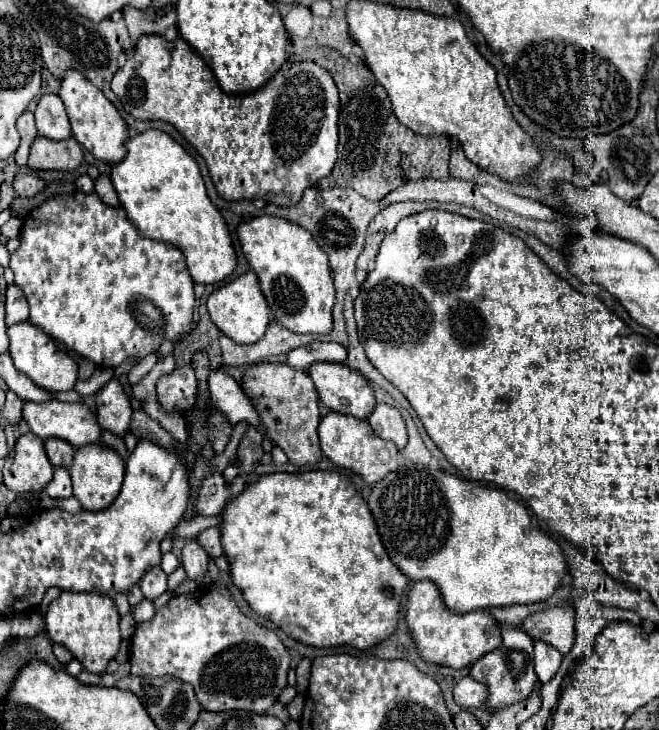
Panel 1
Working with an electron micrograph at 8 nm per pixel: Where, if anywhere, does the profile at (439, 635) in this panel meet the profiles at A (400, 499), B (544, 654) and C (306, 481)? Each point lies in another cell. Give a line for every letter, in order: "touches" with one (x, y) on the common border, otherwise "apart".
A: touches (444, 601)
B: apart
C: touches (405, 604)

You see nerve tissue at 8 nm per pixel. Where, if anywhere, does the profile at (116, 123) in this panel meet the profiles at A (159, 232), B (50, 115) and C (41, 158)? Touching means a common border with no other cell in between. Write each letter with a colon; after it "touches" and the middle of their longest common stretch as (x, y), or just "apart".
A: touches (125, 152)
B: touches (67, 113)
C: touches (78, 142)

